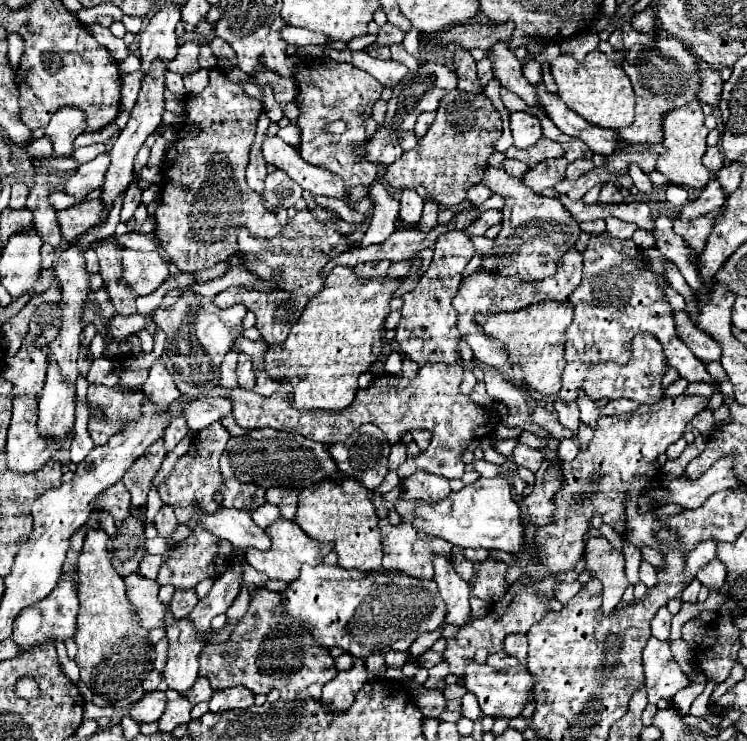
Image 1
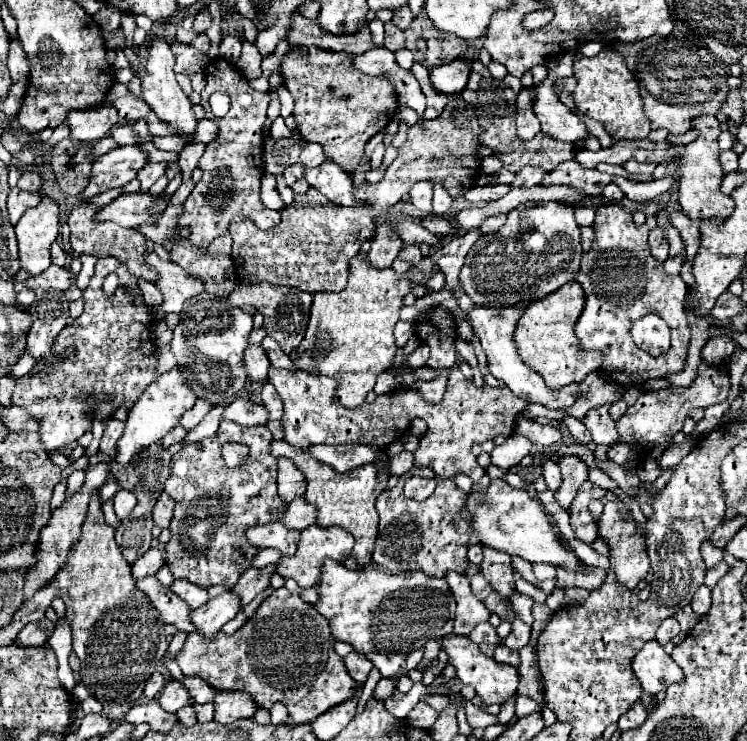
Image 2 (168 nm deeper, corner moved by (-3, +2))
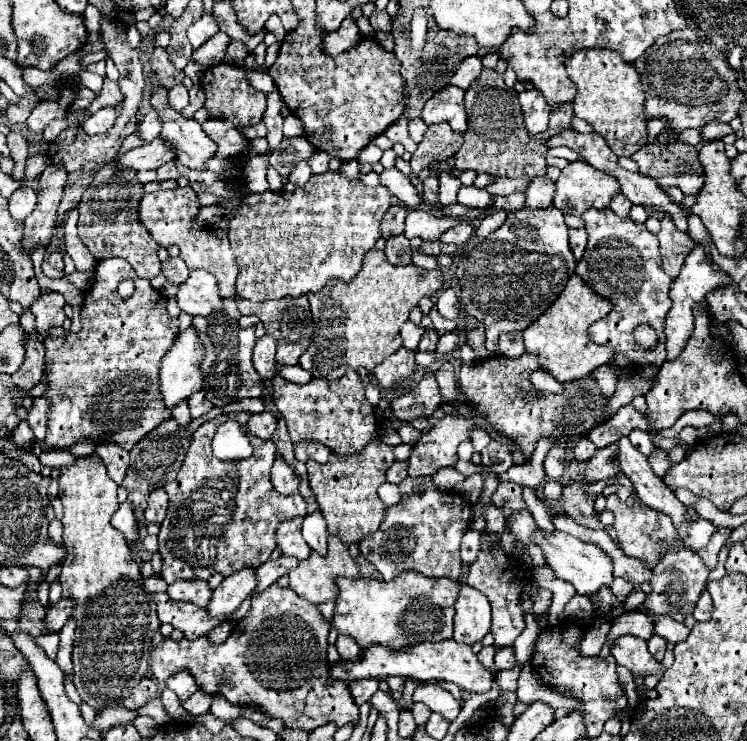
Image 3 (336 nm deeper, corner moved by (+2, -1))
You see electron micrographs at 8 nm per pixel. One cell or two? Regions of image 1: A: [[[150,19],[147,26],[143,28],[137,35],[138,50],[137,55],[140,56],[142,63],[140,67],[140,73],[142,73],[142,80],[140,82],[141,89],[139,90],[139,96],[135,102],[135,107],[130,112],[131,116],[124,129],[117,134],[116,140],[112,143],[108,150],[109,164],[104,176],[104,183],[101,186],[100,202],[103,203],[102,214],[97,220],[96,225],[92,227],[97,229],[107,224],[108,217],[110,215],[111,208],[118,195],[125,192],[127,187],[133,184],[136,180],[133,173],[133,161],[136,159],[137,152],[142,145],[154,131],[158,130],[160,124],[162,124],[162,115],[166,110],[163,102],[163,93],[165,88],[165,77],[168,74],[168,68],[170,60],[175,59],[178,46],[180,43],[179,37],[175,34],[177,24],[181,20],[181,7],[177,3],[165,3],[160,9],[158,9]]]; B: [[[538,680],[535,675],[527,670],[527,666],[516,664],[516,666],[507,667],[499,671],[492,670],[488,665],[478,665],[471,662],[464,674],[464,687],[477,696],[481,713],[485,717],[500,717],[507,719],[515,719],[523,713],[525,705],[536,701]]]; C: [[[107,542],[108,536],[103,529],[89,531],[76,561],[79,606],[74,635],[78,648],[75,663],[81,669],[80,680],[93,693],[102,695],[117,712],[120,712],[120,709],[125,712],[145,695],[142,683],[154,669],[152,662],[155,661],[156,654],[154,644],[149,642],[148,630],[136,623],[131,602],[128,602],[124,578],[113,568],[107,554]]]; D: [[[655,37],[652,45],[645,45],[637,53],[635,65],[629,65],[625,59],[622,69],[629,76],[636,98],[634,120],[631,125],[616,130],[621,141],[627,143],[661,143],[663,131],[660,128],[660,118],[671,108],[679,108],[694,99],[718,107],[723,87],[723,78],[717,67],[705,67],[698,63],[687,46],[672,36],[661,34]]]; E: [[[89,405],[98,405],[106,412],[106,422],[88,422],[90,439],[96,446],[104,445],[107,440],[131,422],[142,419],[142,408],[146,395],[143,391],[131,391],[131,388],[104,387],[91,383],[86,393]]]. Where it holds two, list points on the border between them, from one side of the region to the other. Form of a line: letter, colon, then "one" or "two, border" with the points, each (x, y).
A: two, border (169, 60), (160, 57), (154, 58), (149, 64), (148, 71), (142, 74)
B: one
C: one
D: two, border (704, 66), (698, 71), (699, 79), (695, 94), (697, 98)
E: one

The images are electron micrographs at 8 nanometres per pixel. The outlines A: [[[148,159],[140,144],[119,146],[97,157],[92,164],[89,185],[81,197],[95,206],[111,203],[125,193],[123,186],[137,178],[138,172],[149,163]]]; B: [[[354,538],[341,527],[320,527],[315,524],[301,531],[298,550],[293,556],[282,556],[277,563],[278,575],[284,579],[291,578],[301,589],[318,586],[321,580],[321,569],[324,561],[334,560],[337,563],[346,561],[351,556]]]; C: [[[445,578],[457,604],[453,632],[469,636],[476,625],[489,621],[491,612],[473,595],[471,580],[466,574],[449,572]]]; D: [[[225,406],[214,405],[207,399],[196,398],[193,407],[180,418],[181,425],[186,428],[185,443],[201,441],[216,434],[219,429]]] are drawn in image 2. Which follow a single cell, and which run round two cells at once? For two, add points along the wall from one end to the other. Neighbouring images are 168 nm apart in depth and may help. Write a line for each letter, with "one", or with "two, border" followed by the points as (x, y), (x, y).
A: two, border (122, 187), (116, 186), (85, 201)
B: one
C: one
D: two, border (214, 405), (201, 419), (187, 432)

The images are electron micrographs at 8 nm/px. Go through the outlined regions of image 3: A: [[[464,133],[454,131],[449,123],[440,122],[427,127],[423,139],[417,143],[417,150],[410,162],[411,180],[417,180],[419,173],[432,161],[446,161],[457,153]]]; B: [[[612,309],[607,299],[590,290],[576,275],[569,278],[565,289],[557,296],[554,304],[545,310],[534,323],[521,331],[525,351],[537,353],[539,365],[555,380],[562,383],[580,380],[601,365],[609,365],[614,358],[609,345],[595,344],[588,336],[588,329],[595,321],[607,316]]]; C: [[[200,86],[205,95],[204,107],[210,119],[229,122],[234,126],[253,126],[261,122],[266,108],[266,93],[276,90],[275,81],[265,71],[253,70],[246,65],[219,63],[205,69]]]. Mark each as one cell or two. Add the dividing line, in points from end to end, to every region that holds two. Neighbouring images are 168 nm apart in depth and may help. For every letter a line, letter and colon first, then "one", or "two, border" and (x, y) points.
A: one
B: one
C: two, border (242, 66), (245, 78), (256, 89), (265, 93)

